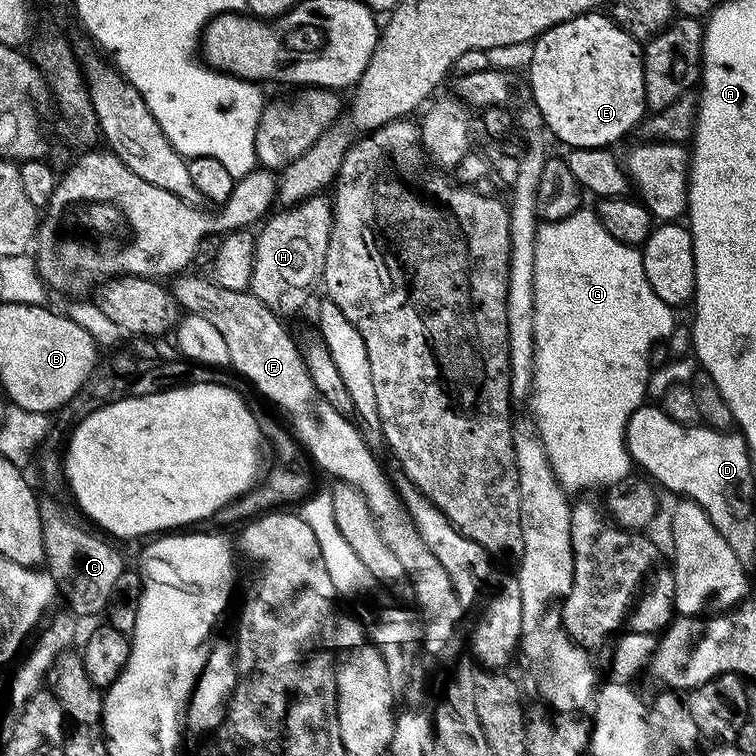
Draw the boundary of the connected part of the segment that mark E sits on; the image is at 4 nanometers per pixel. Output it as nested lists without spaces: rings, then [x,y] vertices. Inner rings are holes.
[[[600,10],[586,12],[583,16],[575,16],[537,36],[531,48],[532,57],[528,60],[528,84],[532,87],[531,103],[542,114],[545,129],[551,135],[553,132],[562,143],[568,144],[567,147],[569,149],[608,148],[609,146],[616,146],[612,144],[618,143],[631,128],[633,131],[639,125],[640,121],[644,119],[646,105],[644,103],[644,57],[642,55],[642,48],[635,38],[630,34],[626,34],[626,30],[622,30],[612,21],[611,16]]]

